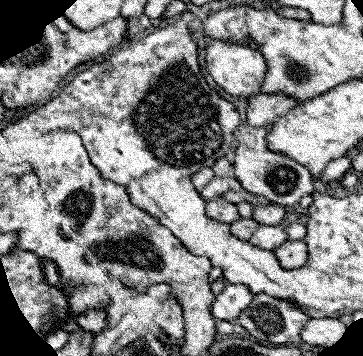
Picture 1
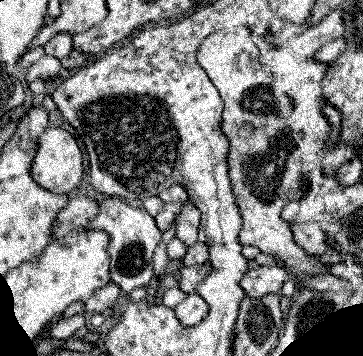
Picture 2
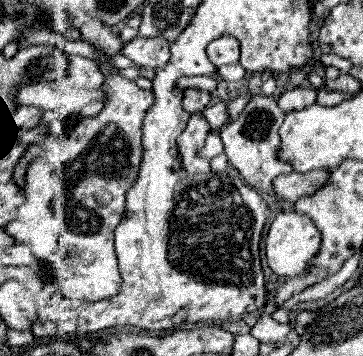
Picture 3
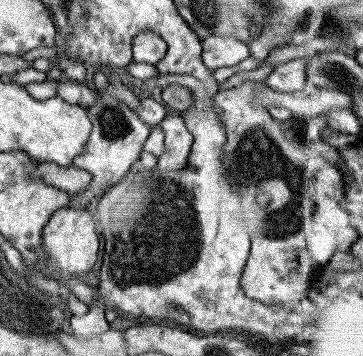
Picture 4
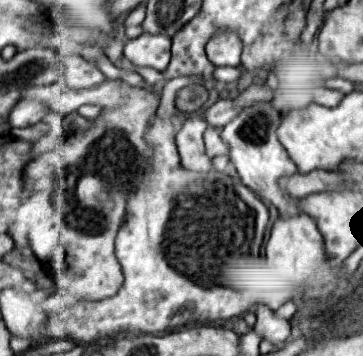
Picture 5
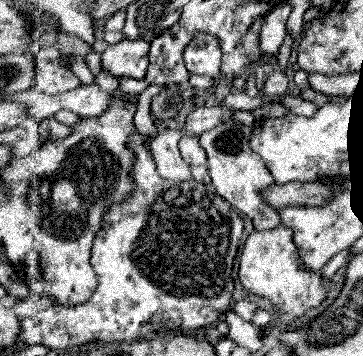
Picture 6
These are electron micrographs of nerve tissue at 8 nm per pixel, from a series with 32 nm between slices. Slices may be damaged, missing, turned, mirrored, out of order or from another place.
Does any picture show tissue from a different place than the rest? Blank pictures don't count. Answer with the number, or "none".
none

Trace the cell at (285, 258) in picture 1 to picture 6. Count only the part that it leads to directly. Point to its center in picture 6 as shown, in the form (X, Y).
(202, 57)

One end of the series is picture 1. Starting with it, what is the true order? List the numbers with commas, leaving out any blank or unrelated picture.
1, 2, 3, 4, 5, 6

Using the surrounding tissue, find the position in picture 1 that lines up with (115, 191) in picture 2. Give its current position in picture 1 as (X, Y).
(231, 129)

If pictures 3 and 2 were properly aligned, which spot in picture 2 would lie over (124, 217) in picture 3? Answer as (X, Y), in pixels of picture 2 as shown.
(220, 120)

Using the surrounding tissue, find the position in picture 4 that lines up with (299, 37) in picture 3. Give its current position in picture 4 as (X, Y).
(74, 31)

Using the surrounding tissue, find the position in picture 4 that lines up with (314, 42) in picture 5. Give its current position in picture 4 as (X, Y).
(58, 36)

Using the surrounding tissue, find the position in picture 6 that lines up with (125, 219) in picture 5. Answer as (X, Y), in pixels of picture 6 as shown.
(99, 226)

